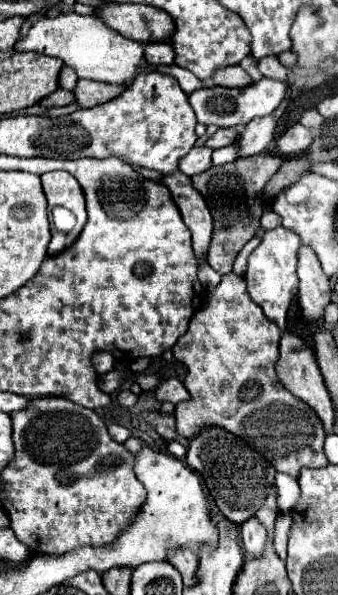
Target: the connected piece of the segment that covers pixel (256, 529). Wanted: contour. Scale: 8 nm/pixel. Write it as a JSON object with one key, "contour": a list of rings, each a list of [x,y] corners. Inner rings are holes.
{"contour":[[[251,517],[245,523],[241,523],[241,539],[243,539],[243,547],[247,551],[247,557],[261,555],[263,543],[267,541],[265,527],[255,517]]]}

